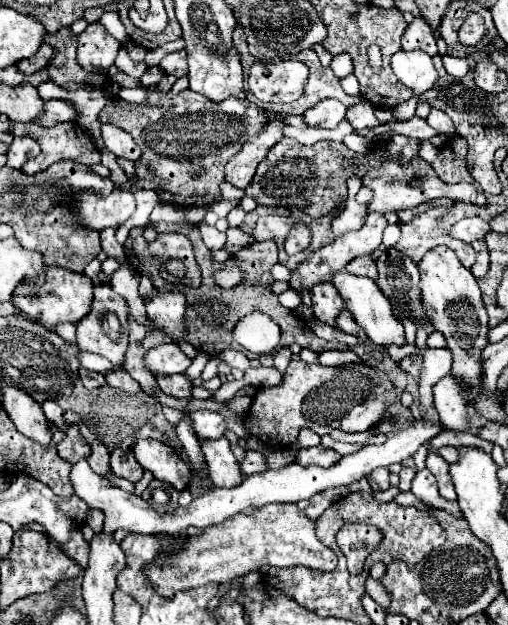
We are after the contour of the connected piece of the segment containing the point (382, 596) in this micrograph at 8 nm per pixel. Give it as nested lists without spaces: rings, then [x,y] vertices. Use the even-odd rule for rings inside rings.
[[[369,576],[365,582],[367,594],[381,607],[387,609],[390,605],[390,597],[386,589],[379,582]]]

